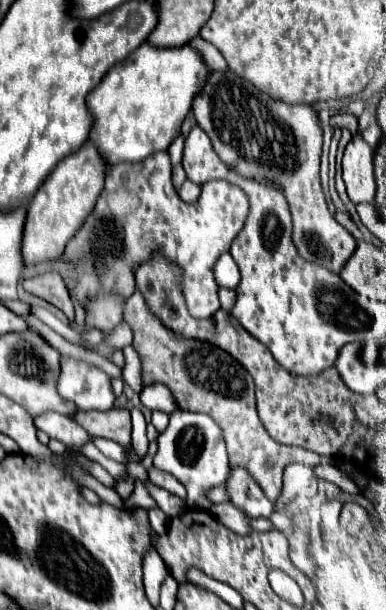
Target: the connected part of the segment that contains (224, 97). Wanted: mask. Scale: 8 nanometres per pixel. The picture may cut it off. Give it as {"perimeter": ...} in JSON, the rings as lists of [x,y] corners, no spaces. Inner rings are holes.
{"perimeter":[[[212,71],[202,93],[194,99],[194,117],[208,133],[216,155],[246,179],[256,179],[284,193],[292,213],[292,241],[302,259],[338,273],[356,249],[354,237],[330,215],[320,187],[322,123],[307,104],[288,105],[258,91],[232,71]]]}

